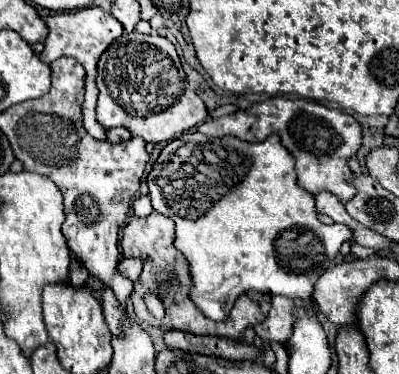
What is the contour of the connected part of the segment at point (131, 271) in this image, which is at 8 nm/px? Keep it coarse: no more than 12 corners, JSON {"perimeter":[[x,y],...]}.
{"perimeter":[[122,259],[118,265],[130,281],[142,271],[140,259]]}

